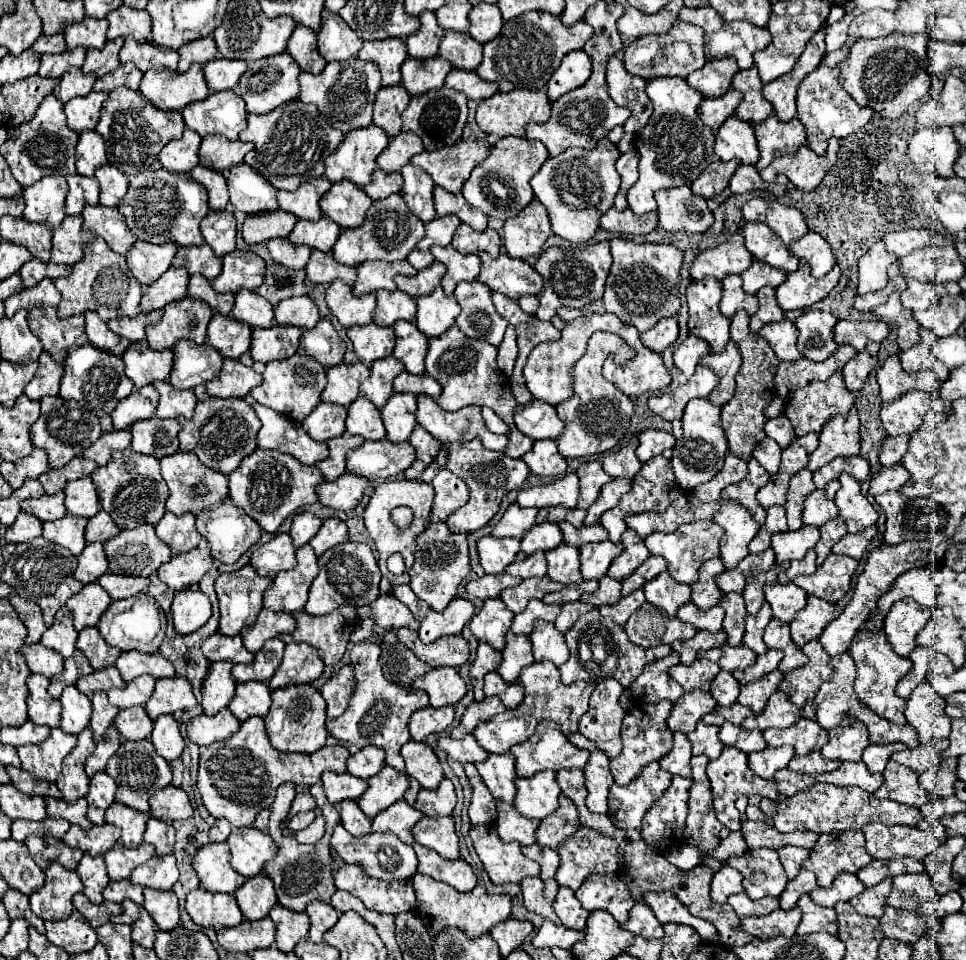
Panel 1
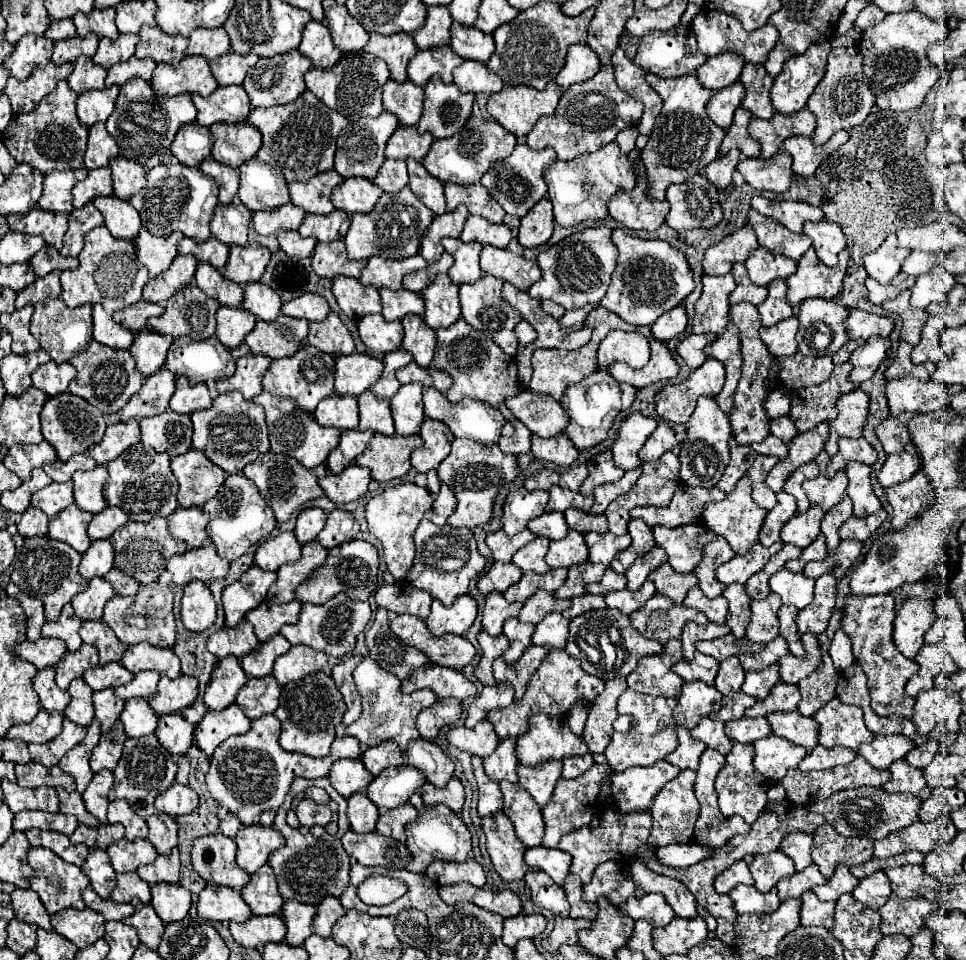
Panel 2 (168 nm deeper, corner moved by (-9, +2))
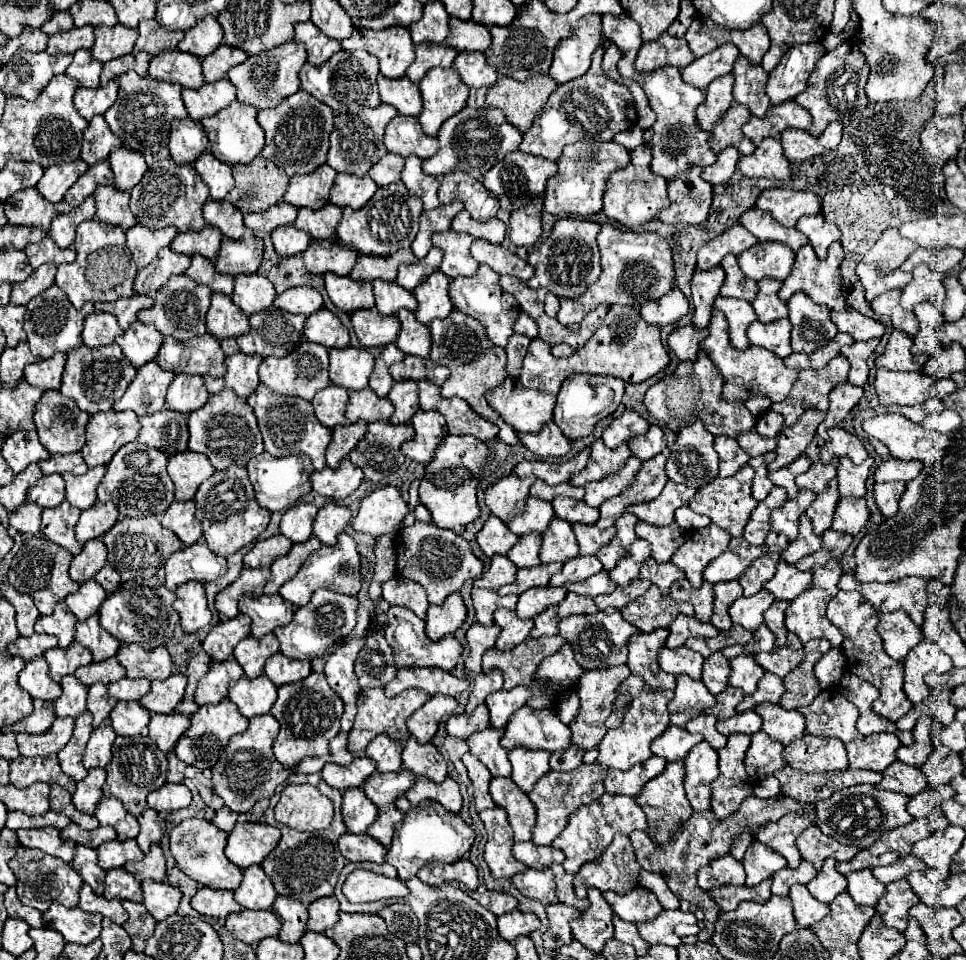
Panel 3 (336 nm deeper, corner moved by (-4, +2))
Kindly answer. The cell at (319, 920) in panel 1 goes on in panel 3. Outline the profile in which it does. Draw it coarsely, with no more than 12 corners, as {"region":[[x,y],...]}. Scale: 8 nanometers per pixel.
{"region":[[336,897],[308,905],[308,929],[324,933],[338,923]]}

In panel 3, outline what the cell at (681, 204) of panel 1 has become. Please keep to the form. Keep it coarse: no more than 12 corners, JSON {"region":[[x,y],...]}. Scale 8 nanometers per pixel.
{"region":[[692,167],[668,181],[670,207],[658,219],[700,225],[710,215],[712,185]]}

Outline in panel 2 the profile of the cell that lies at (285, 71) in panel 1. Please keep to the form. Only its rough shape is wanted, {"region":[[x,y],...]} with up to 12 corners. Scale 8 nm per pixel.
{"region":[[297,49],[259,59],[243,89],[253,107],[295,101],[311,59]]}

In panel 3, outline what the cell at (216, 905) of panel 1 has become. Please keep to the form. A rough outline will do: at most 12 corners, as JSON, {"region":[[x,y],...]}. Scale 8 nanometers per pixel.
{"region":[[198,889],[190,903],[200,915],[224,919],[242,911],[232,891]]}

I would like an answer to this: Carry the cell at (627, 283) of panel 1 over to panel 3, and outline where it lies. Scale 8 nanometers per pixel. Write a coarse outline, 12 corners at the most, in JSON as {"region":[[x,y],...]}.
{"region":[[598,233],[602,277],[560,299],[580,323],[598,305],[640,307],[676,287],[672,249],[656,233]]}

